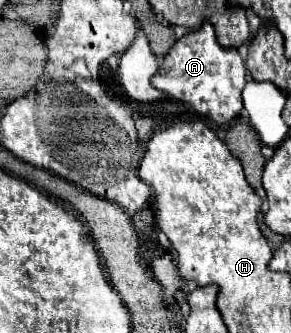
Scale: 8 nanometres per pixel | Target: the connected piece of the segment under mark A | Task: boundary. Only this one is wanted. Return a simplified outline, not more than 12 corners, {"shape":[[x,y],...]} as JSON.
{"shape":[[211,23],[169,49],[153,87],[217,125],[241,111],[245,63]]}

